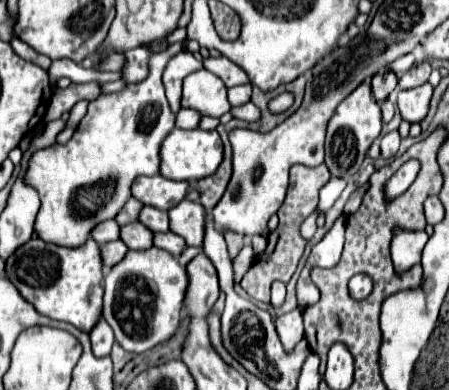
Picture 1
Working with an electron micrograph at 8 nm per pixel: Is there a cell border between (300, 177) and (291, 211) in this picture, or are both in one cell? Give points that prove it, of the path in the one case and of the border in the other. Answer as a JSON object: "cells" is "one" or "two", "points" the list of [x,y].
{"cells":"one","points":[[297,195]]}

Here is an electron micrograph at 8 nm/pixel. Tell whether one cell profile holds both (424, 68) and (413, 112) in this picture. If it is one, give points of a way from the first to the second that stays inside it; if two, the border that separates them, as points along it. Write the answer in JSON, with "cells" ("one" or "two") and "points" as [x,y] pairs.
{"cells":"two","points":[[397,90],[414,89],[429,82]]}

